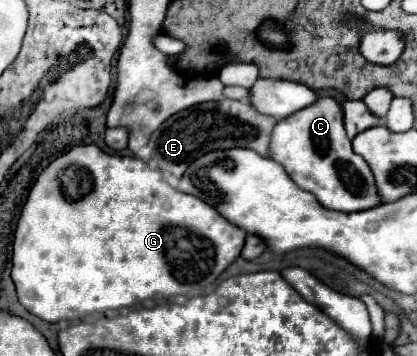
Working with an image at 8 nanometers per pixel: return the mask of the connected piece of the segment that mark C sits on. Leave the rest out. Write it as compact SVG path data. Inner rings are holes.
M323 95L307 109L279 119L271 133L269 159L283 165L297 187L313 193L317 201L335 211L365 211L381 203L373 183L373 173L363 157L355 155L345 135L341 103Z

